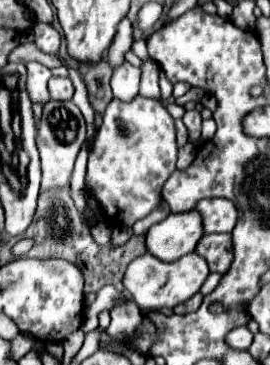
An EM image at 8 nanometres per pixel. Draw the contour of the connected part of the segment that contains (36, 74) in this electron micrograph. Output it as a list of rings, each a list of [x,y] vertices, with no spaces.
[[[28,63],[28,81],[26,81],[26,89],[30,95],[32,103],[40,103],[46,105],[46,101],[50,101],[50,93],[48,93],[48,79],[52,77],[48,67],[34,67],[34,63]]]

